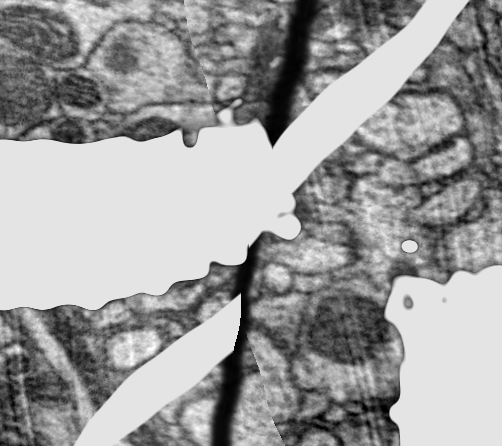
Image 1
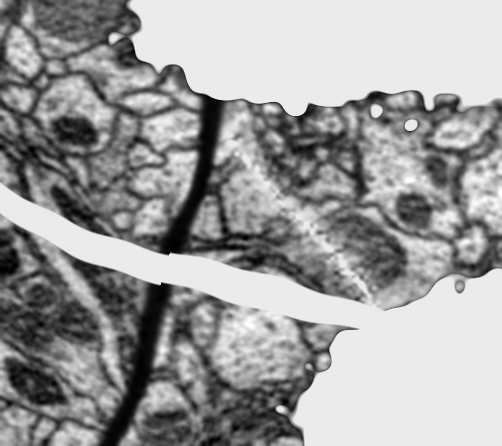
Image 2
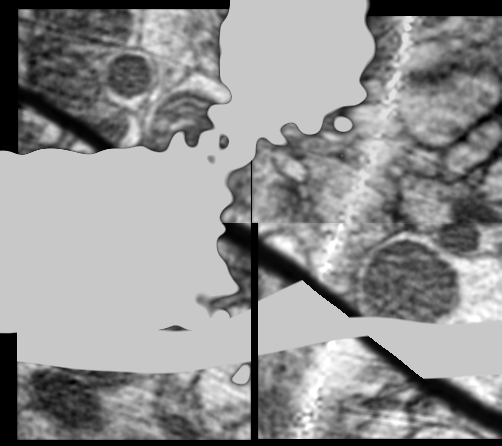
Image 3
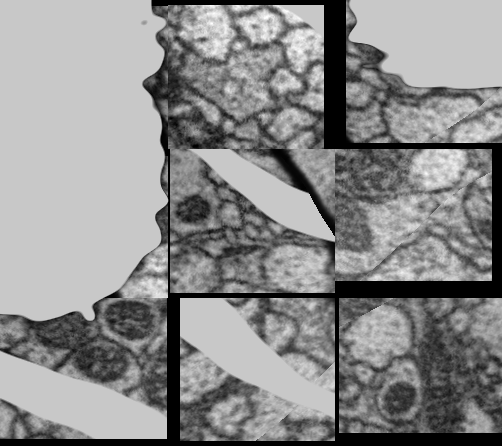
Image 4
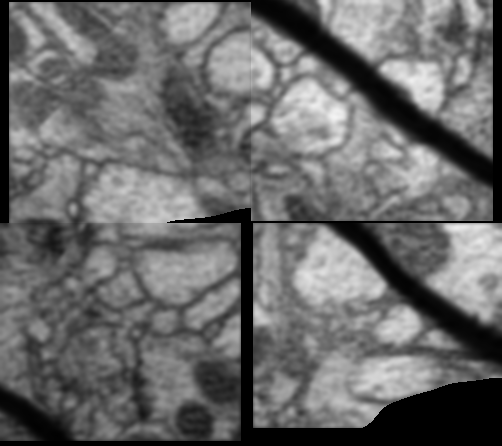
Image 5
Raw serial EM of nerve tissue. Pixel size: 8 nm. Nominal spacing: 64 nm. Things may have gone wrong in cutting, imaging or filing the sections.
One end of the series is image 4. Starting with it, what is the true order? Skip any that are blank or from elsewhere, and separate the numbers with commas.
4, 3, 5, 2, 1

